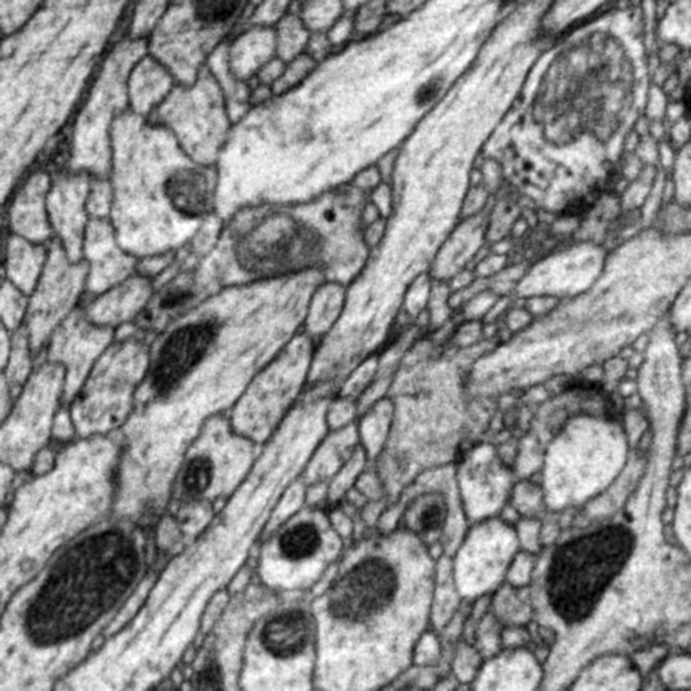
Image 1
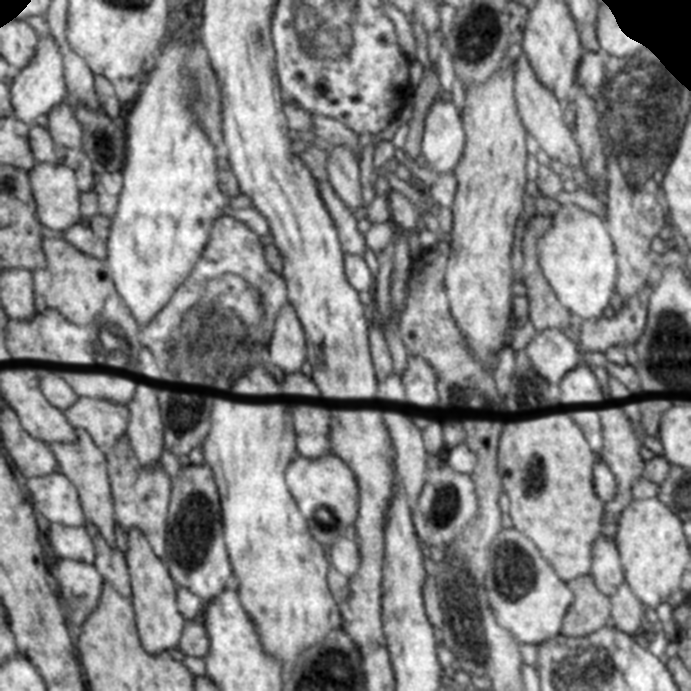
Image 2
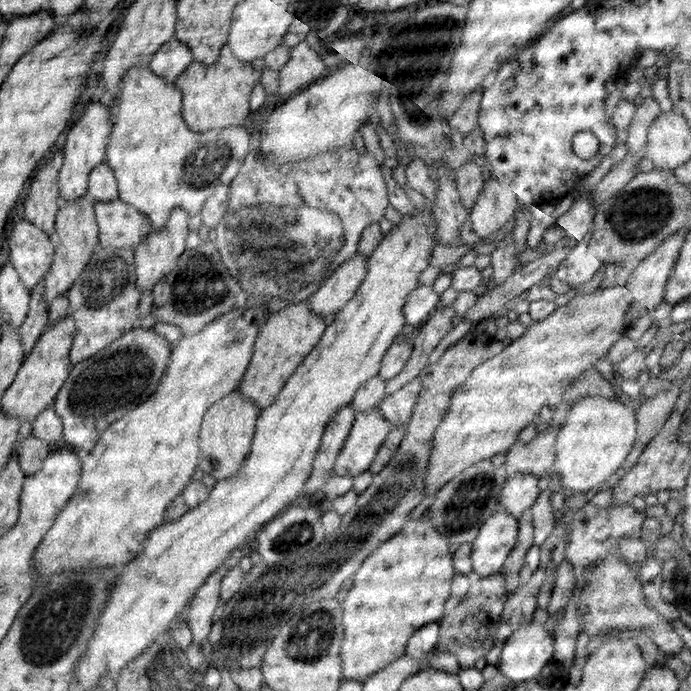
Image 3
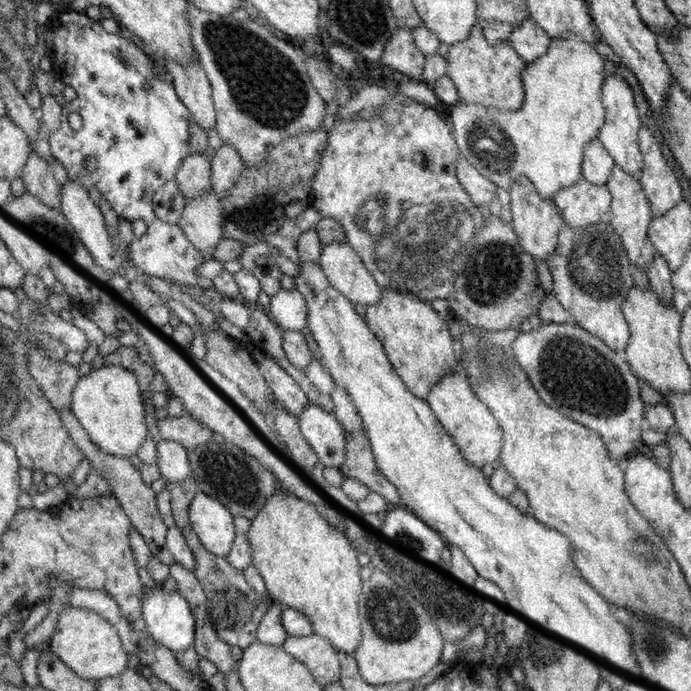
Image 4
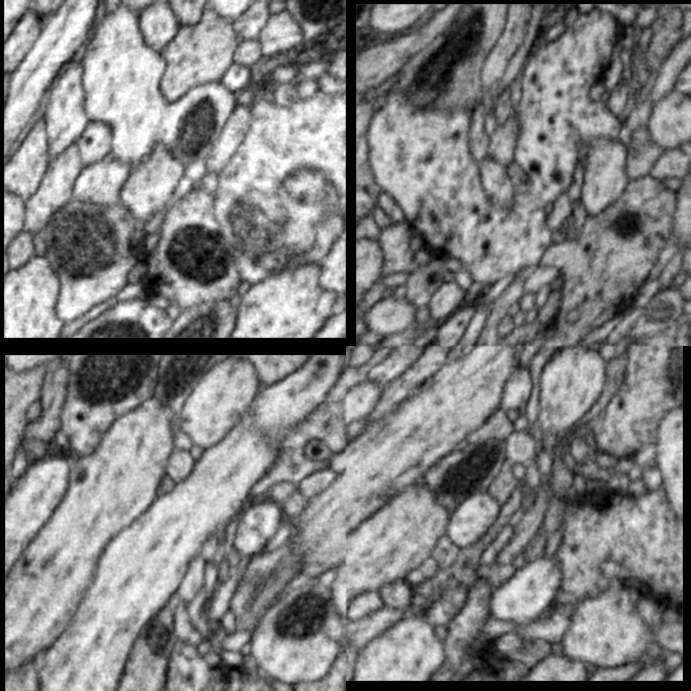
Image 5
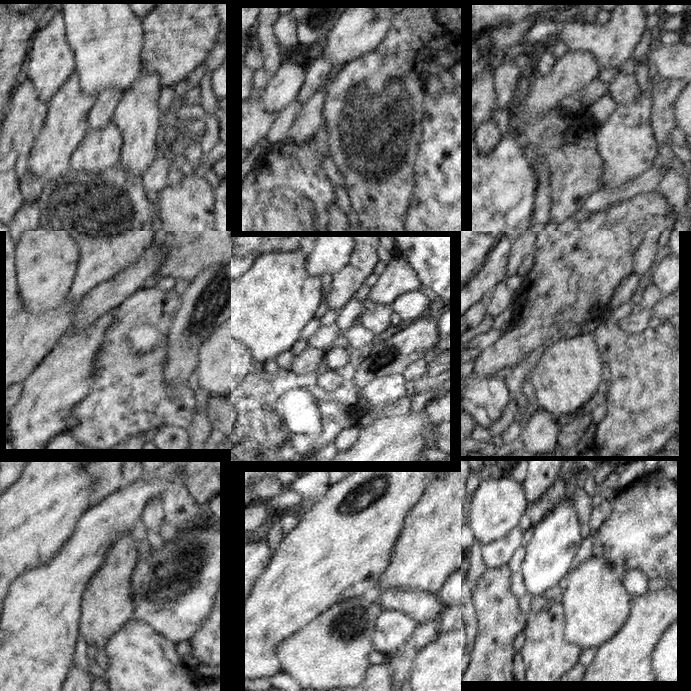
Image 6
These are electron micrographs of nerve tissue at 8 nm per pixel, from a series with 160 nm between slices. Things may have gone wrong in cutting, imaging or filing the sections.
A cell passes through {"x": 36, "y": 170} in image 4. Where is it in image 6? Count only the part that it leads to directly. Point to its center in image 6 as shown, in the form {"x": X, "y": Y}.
{"x": 664, "y": 120}

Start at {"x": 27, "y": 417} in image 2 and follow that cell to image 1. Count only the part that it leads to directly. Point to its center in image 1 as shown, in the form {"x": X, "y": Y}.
{"x": 65, "y": 203}

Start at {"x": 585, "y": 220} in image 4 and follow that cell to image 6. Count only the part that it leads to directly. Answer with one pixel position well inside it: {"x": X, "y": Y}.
{"x": 100, "y": 149}

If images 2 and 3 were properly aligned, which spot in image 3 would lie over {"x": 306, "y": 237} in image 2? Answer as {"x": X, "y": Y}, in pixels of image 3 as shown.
{"x": 415, "y": 244}

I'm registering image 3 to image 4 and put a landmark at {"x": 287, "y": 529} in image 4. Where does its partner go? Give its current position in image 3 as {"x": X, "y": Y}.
{"x": 421, "y": 547}

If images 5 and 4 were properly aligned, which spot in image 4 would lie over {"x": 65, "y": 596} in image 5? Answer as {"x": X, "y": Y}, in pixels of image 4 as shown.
{"x": 631, "y": 595}

